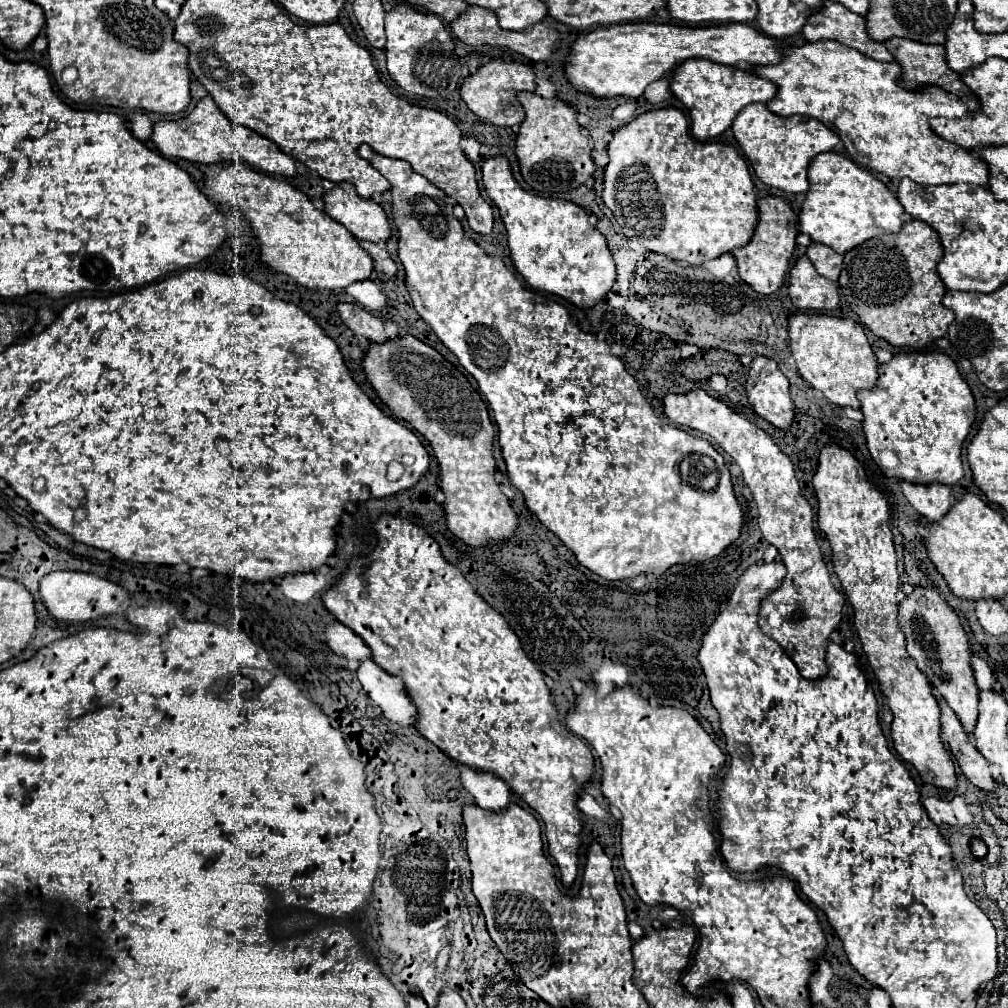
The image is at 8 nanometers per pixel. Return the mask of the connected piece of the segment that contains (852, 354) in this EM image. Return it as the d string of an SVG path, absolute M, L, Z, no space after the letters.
M797 314L789 318L789 342L797 370L809 386L823 392L837 406L859 410L861 402L855 392L871 390L879 378L879 362L861 324L827 314Z

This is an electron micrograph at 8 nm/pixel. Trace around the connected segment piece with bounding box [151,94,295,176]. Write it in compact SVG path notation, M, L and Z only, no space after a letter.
M207 94L197 102L197 106L183 118L179 120L159 120L153 126L151 134L153 144L159 148L159 152L167 158L183 158L189 162L199 162L199 164L213 164L213 162L245 162L251 164L263 172L269 174L281 174L281 176L295 176L295 160L281 152L281 148L267 140L265 136L229 122L225 114L215 106L213 98Z

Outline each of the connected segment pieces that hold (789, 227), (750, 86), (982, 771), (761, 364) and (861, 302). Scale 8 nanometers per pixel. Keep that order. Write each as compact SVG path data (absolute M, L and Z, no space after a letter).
M781 196L759 198L757 208L759 208L759 224L755 228L755 236L747 246L735 248L733 256L739 266L739 276L747 284L751 284L755 292L773 294L781 288L785 274L789 270L789 260L791 260L793 250L797 246L797 242L795 242L795 238L799 234L797 214Z
M703 58L689 60L677 66L677 70L673 72L671 90L689 110L691 132L701 142L711 140L731 128L733 118L737 118L737 112L741 112L747 104L767 104L769 100L773 100L773 96L777 96L777 86L765 78L759 78L755 72L721 66L719 62L709 62Z
M939 700L939 708L941 708L943 736L949 744L949 750L953 754L953 758L961 766L961 772L975 786L979 786L985 792L991 792L995 788L995 780L991 776L989 762L985 762L985 758L981 758L981 754L977 754L977 748L973 746L971 738L965 734L957 714L949 708L949 704L945 700Z
M757 356L747 374L747 398L753 410L777 428L789 428L795 406L789 398L789 380L777 368L777 362L767 356Z
M913 220L909 224L903 224L903 228L897 234L883 234L849 250L843 260L839 288L847 298L849 306L853 308L853 312L875 336L887 340L891 346L925 350L937 338L943 338L947 334L947 328L953 324L953 318L955 318L955 314L947 310L941 302L947 292L937 272L937 264L941 258L943 258L943 246L941 246L939 234L925 222Z

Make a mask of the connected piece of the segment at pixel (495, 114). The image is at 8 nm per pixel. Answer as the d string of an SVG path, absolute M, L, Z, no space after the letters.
M499 58L483 64L475 74L467 76L461 86L461 98L467 102L469 110L477 114L481 120L497 124L497 126L517 126L523 122L525 112L517 100L517 92L535 90L535 74L531 66L521 62L503 62Z

